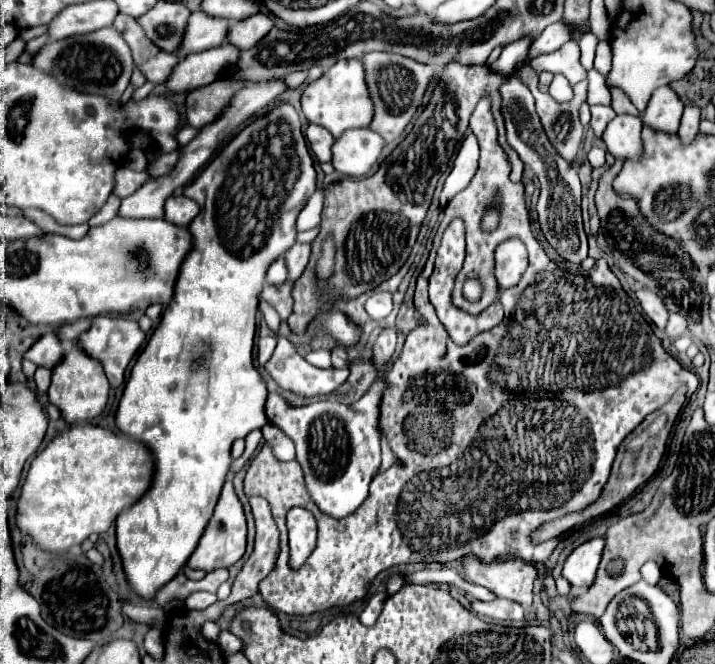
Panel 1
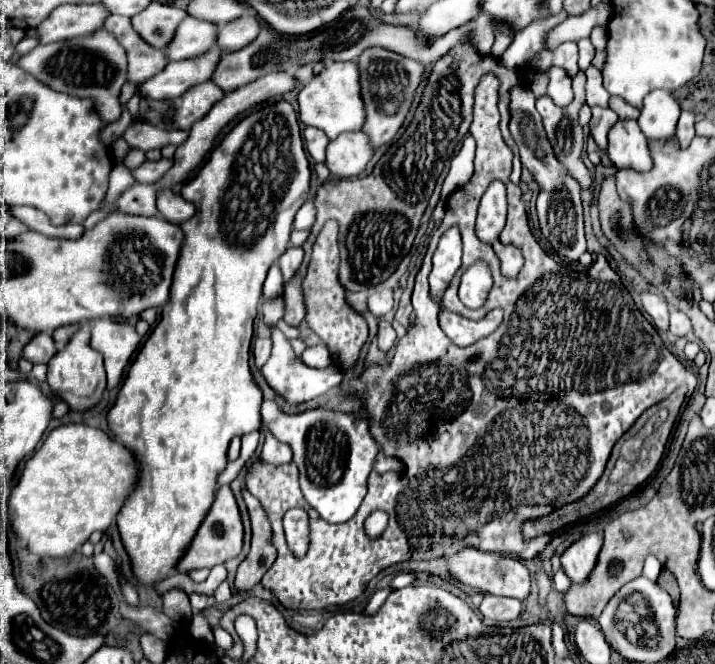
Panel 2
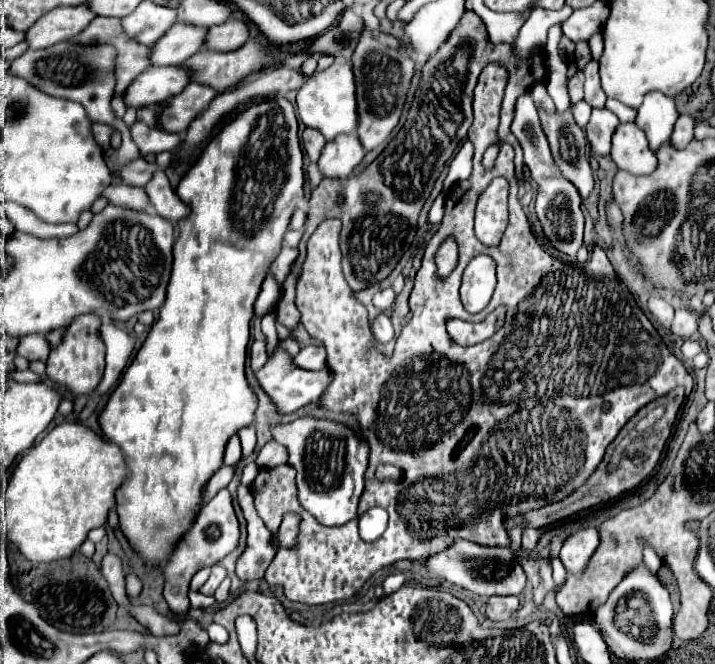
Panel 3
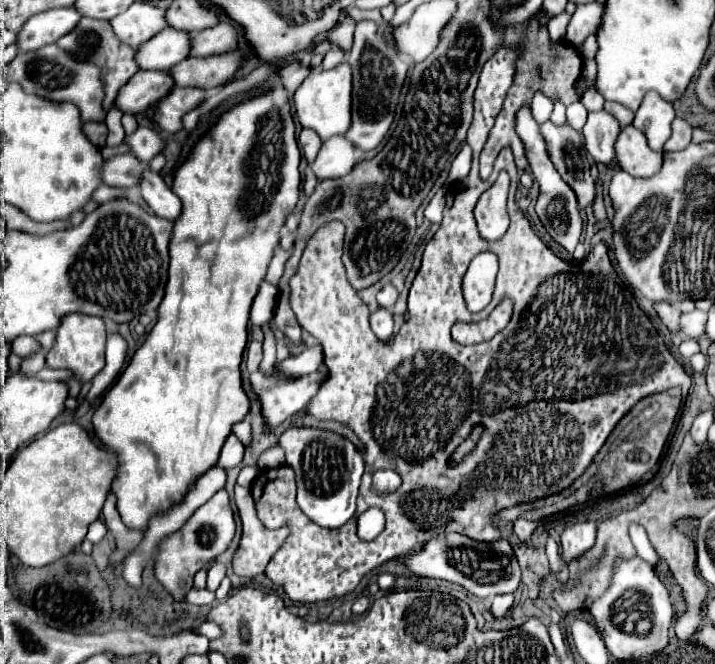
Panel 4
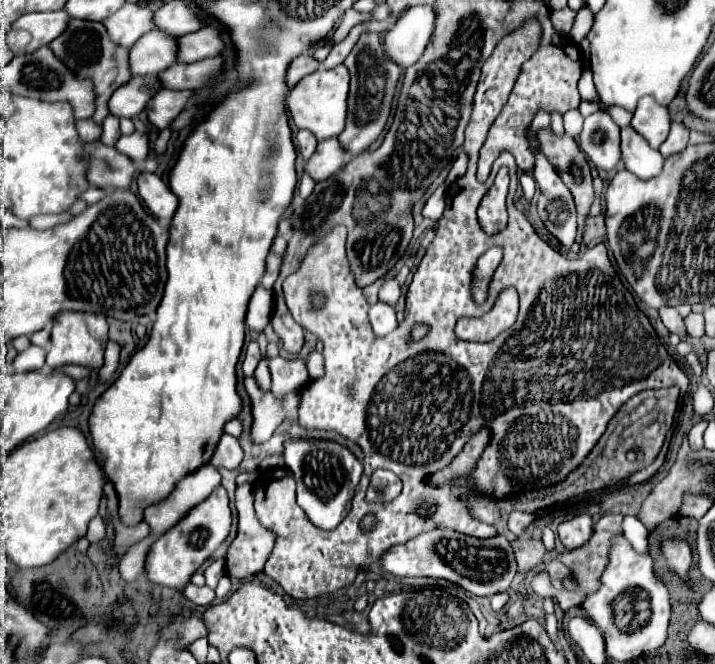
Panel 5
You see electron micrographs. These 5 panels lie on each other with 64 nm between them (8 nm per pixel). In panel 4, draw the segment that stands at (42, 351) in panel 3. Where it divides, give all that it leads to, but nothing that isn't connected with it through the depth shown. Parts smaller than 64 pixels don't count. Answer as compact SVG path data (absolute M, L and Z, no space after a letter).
M18 336L14 342L12 342L12 352L18 354L20 358L26 358L30 354L36 354L40 352L42 346L38 344L38 340L34 336Z

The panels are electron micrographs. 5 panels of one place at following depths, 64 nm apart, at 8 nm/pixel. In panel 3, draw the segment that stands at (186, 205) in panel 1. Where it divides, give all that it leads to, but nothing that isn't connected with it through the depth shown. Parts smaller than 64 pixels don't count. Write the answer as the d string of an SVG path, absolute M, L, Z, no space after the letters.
M164 172L156 174L156 178L152 178L152 182L148 182L148 196L150 202L156 210L156 214L164 216L170 222L180 222L182 218L186 218L190 214L188 206L178 198L178 194L172 190L168 178Z

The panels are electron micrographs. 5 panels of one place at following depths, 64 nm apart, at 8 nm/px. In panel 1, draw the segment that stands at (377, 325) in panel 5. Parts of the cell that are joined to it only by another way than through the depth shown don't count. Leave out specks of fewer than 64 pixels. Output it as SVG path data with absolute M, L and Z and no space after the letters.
M384 328L372 346L372 362L378 370L378 380L354 404L314 402L308 406L290 406L280 394L268 394L266 414L272 424L282 428L296 444L296 460L306 474L306 486L312 500L324 514L344 518L352 514L368 496L368 484L380 468L380 402L386 390L386 368L397 345L394 328Z

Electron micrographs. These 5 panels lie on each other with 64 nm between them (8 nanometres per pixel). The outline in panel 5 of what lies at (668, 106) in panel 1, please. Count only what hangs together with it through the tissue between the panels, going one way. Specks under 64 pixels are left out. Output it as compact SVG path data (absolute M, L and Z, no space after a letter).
M644 96L632 118L632 128L640 132L652 148L658 148L670 132L670 110L656 102L652 96Z

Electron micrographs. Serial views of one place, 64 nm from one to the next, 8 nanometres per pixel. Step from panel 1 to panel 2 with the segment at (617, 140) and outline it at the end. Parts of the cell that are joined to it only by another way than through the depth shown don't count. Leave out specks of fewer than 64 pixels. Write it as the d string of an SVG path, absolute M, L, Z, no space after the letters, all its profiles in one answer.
M618 120L608 132L608 156L616 168L650 170L652 158L648 156L646 138L636 120Z

